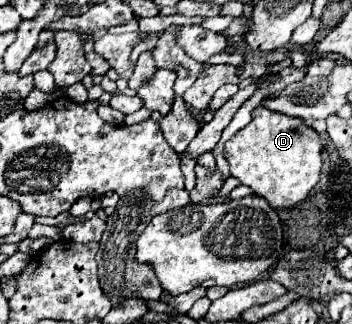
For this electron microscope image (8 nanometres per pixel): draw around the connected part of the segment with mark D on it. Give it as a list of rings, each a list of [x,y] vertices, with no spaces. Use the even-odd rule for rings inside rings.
[[[259,106],[253,110],[253,120],[225,142],[223,156],[229,162],[231,176],[243,186],[249,186],[257,196],[263,196],[273,208],[287,208],[305,200],[319,182],[321,150],[323,144],[319,134],[305,126],[303,120]]]

